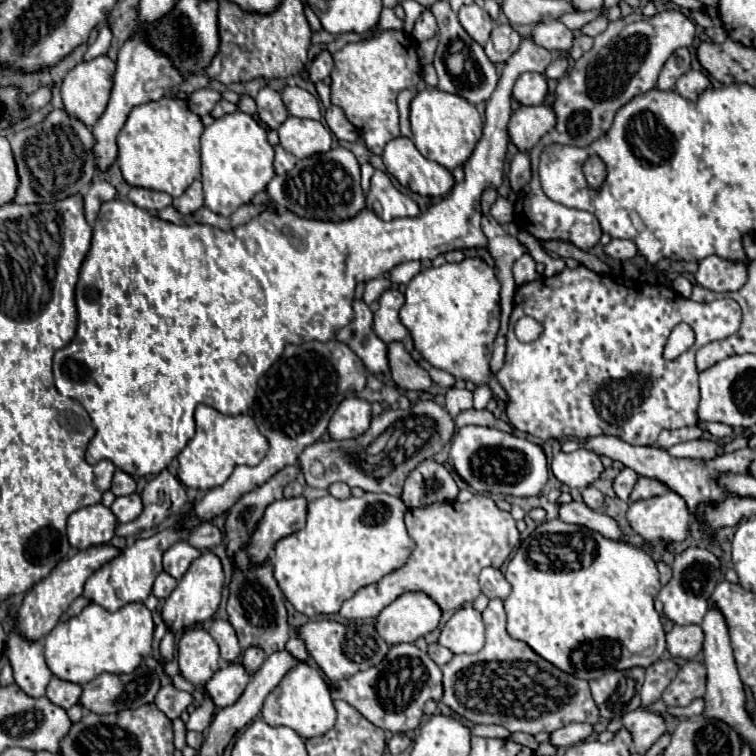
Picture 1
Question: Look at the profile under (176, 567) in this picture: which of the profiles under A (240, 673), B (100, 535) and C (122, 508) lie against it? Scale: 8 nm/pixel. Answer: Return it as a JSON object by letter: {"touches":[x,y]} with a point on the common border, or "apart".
{"A":"apart","B":"apart","C":"apart"}

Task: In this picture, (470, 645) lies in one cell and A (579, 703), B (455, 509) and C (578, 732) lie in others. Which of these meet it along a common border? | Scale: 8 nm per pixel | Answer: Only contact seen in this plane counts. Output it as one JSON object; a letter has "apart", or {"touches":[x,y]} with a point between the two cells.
{"A":{"touches":[484,642]},"B":{"touches":[463,605]},"C":"apart"}

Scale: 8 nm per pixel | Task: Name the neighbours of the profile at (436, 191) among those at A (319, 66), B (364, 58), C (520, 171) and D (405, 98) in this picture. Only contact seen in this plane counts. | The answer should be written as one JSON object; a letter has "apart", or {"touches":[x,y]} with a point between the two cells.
{"A":"apart","B":{"touches":[388,142]},"C":"apart","D":{"touches":[406,136]}}

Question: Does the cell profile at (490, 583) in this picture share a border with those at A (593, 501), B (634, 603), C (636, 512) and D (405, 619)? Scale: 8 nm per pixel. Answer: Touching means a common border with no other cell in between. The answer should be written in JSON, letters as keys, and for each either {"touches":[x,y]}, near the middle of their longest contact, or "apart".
{"A":"apart","B":{"touches":[508,583]},"C":"apart","D":"apart"}

